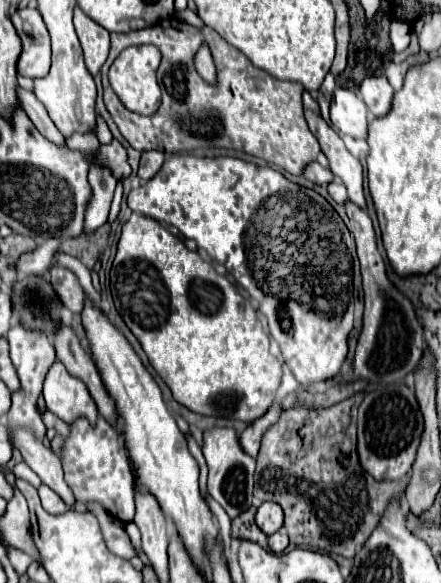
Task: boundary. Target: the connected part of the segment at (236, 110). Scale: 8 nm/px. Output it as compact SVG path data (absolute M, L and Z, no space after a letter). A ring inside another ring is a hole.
M168 17L154 27L146 27L132 33L110 33L112 47L108 61L102 67L104 103L124 139L136 151L162 149L168 153L226 147L238 149L266 159L272 165L286 169L292 175L300 175L302 167L316 159L320 145L310 133L302 115L304 87L292 81L280 81L266 71L256 69L236 47L226 43L214 29L204 26L202 31L184 23L178 17ZM152 43L162 51L162 63L158 69L158 83L162 89L162 105L158 113L144 117L128 111L108 83L108 67L118 53L130 45ZM200 43L208 43L216 61L217 84L208 85L196 71L192 55L196 55Z

